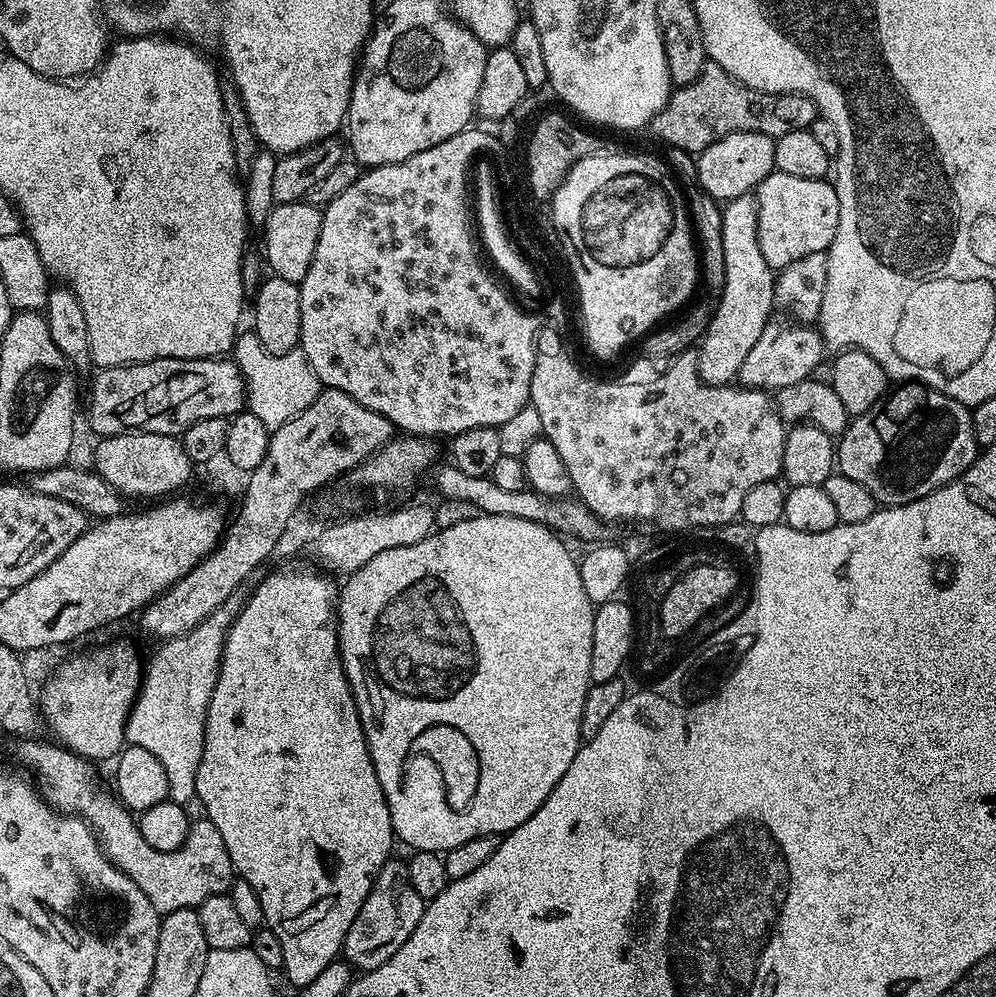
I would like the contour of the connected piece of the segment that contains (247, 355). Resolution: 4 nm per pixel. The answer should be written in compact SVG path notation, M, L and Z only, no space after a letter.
M247 331L237 335L230 356L244 376L247 411L261 420L262 426L274 430L290 418L302 414L302 410L306 410L306 406L318 398L322 385L300 347L281 356L270 354L264 350L262 342L258 342L255 331Z

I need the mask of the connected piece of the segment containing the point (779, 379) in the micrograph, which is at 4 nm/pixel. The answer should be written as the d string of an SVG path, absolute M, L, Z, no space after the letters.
M770 322L762 330L762 338L750 349L746 362L742 362L738 380L743 387L761 390L779 390L809 379L826 353L824 339L815 327L807 323L776 324Z

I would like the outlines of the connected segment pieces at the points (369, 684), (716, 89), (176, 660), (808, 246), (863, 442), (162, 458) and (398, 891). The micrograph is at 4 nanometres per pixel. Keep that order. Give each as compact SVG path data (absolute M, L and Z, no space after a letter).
M481 514L470 521L433 531L432 535L422 538L422 542L414 542L414 546L382 550L382 554L370 558L366 566L351 573L344 585L339 585L334 627L340 643L342 666L358 706L362 730L386 806L390 806L392 835L399 843L401 840L409 844L409 849L443 854L454 846L462 846L462 842L470 842L470 838L510 833L536 813L554 786L558 786L562 774L570 770L570 762L574 762L582 743L582 706L592 684L590 650L594 606L590 598L586 598L586 590L582 590L577 557L568 553L563 542L553 529L544 524L526 518Z
M708 62L698 74L698 78L694 78L694 82L677 87L669 95L664 109L652 119L650 131L658 139L665 140L668 148L681 148L683 152L698 154L702 150L706 150L706 146L718 142L718 138L722 138L726 134L757 132L775 138L782 134L790 134L790 130L811 129L817 118L816 103L810 98L795 94L774 96L770 92L759 92L744 84L739 84L729 72L722 70L722 66Z
M239 595L226 598L226 602L222 602L222 606L218 606L218 610L201 624L194 626L194 630L185 636L173 636L163 641L152 661L149 664L147 661L140 694L128 715L125 741L142 746L142 750L150 750L150 754L162 762L162 770L166 770L168 779L168 795L176 804L188 806L196 800L196 775L202 762L210 698L218 682L228 627L236 620L241 607Z
M773 170L754 193L756 213L758 214L758 246L762 250L762 258L774 270L788 267L790 263L806 258L808 254L819 251L827 253L834 242L834 234L838 234L838 194L835 183L827 179L798 178L794 174L782 174Z
M904 382L849 423L836 444L836 468L839 475L866 486L866 490L874 494L877 505L891 506L909 504L957 480L976 461L977 455L978 445L969 408L924 384Z
M125 430L122 434L117 436L106 436L99 441L100 445L96 448L96 465L94 465L94 471L101 479L105 480L115 490L124 498L129 498L129 496L160 496L156 498L168 498L173 494L179 493L176 492L188 479L192 476L192 471L194 471L194 465L192 460L186 454L183 443L177 437L167 436L166 434L154 434L153 432L130 432Z
M389 858L382 866L378 878L374 878L374 886L362 902L362 910L358 910L358 918L354 918L354 926L344 939L343 959L353 969L361 973L373 972L382 962L386 962L414 934L414 926L424 913L425 901L414 894L414 886L410 886L410 874L407 863L403 859Z

